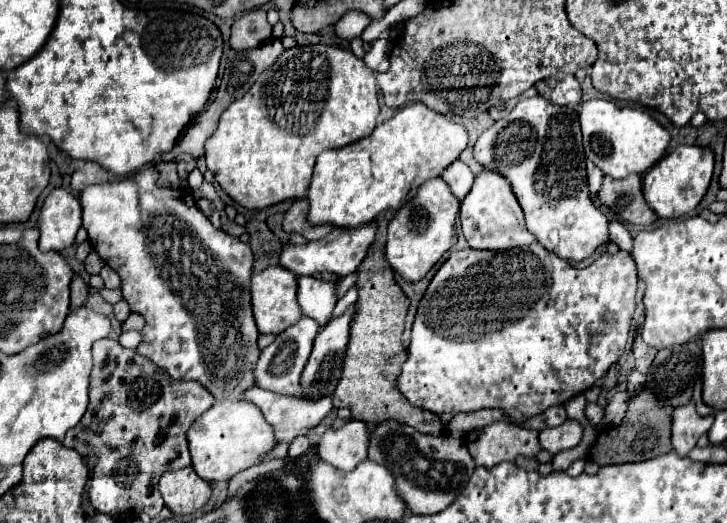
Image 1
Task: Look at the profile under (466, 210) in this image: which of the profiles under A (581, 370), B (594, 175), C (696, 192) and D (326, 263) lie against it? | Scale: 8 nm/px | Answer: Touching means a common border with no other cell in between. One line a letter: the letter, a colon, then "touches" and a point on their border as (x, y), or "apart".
A: touches (501, 249)
B: apart
C: apart
D: apart

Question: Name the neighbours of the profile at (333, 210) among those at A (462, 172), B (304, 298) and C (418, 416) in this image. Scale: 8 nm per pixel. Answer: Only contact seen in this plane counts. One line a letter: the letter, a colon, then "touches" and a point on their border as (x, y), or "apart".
A: touches (448, 166)
B: apart
C: touches (382, 212)

